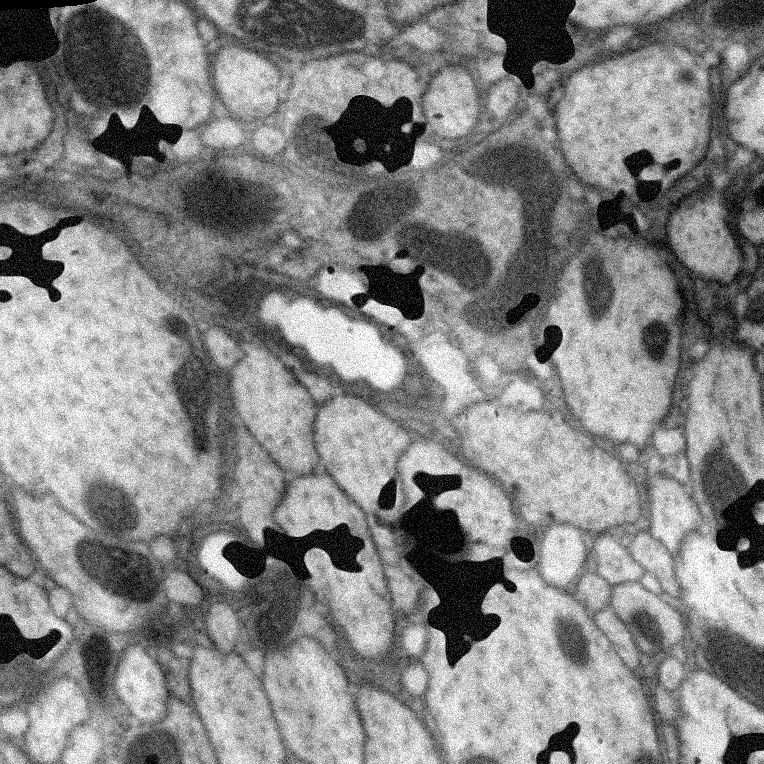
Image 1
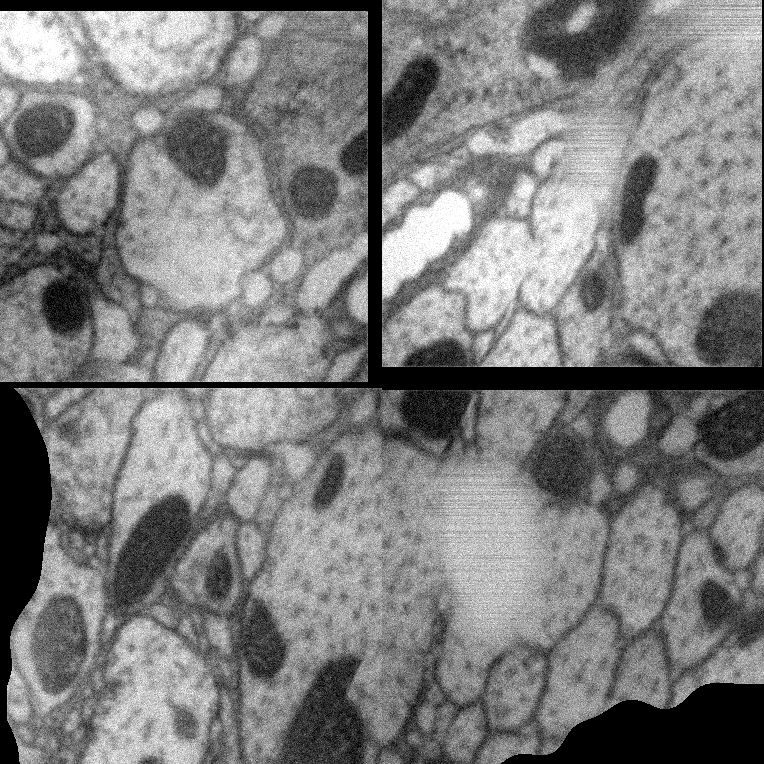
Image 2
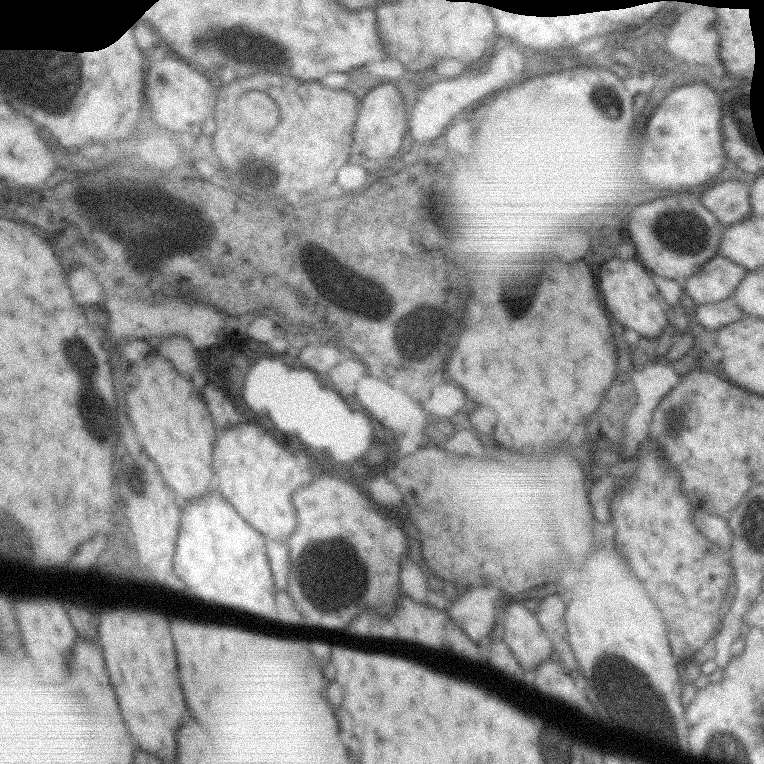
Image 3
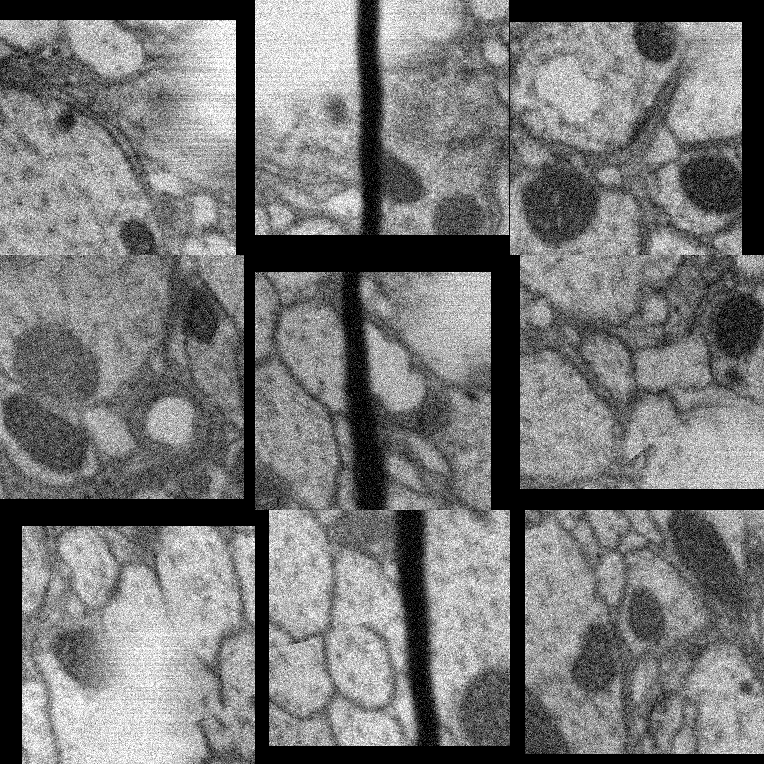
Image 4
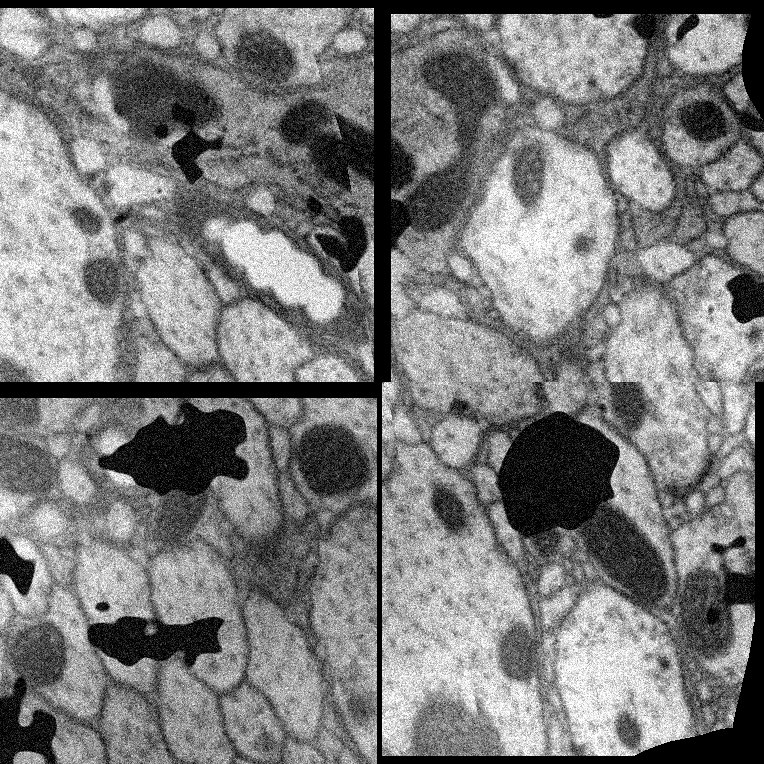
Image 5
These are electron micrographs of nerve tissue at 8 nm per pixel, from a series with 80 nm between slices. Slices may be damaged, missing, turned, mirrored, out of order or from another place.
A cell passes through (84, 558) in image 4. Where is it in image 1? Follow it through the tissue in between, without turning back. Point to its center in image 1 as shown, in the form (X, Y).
(141, 683)

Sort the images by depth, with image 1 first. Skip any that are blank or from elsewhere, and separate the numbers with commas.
1, 5, 3, 2, 4

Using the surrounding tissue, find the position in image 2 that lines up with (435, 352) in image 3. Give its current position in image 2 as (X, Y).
(295, 215)

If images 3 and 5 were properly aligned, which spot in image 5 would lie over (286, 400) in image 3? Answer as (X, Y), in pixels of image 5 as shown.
(285, 276)

